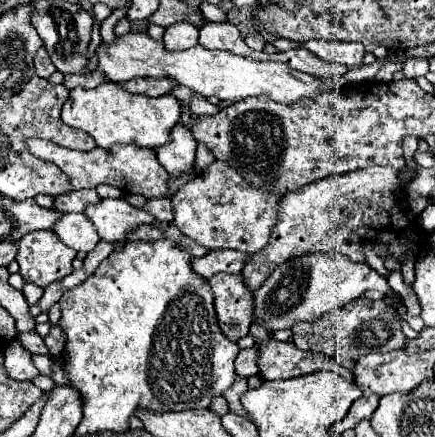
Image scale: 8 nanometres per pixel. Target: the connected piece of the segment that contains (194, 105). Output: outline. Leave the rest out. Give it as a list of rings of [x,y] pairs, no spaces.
[[[194,93],[192,96],[190,109],[196,115],[205,116],[215,115],[220,110],[218,106],[211,104],[204,96],[198,93]]]

